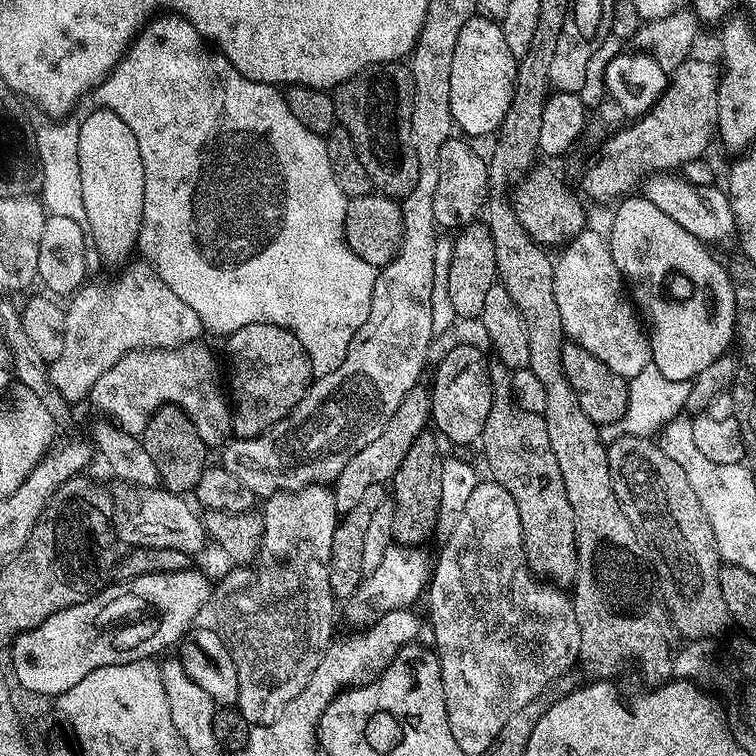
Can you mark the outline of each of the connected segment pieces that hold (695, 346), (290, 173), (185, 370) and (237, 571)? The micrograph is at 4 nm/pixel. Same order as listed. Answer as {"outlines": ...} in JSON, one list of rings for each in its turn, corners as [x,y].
{"outlines":[[[[643,194],[629,195],[616,206],[616,213],[612,216],[612,229],[607,229],[606,239],[625,285],[630,289],[635,307],[641,313],[648,312],[651,364],[674,382],[691,382],[698,374],[702,374],[702,370],[706,370],[706,366],[710,366],[710,362],[725,355],[729,351],[728,343],[734,340],[734,286],[727,267],[723,263],[720,265],[712,257],[713,249],[709,245],[694,238],[690,230],[682,230],[682,226],[678,226],[678,222],[674,222],[670,214],[662,214],[662,210],[658,210],[658,206],[654,206],[654,202],[650,202]]],[[[181,14],[153,15],[128,45],[124,59],[94,89],[95,96],[95,103],[99,107],[118,114],[118,118],[122,118],[122,122],[134,130],[134,138],[138,138],[138,154],[142,154],[142,170],[146,174],[139,243],[142,248],[144,244],[143,255],[155,268],[162,282],[166,282],[166,286],[170,286],[170,290],[174,290],[174,294],[178,294],[178,298],[182,298],[182,302],[194,310],[201,325],[207,331],[209,328],[214,335],[226,338],[234,330],[242,330],[242,326],[251,324],[282,326],[291,330],[298,342],[302,342],[313,377],[334,374],[334,370],[342,366],[342,358],[346,358],[354,334],[358,334],[370,314],[370,298],[374,294],[377,269],[362,262],[362,258],[354,255],[344,242],[344,219],[349,197],[345,196],[338,182],[334,182],[327,139],[306,130],[306,126],[302,126],[302,122],[290,114],[285,93],[279,87],[246,78],[225,56],[213,50],[209,41]]],[[[193,342],[190,344],[183,344],[181,348],[149,348],[142,352],[127,352],[122,359],[118,362],[114,362],[114,366],[110,366],[110,370],[106,370],[106,374],[102,374],[102,378],[98,378],[98,382],[94,382],[94,386],[90,393],[90,401],[92,400],[93,406],[96,407],[98,411],[105,412],[105,414],[109,416],[107,419],[111,421],[113,425],[120,428],[126,434],[130,434],[137,438],[143,437],[144,431],[146,430],[146,422],[152,417],[152,412],[155,408],[160,408],[163,404],[176,404],[188,415],[190,422],[194,422],[198,438],[202,438],[202,442],[208,445],[209,449],[219,449],[221,446],[227,444],[232,436],[232,410],[229,401],[226,399],[225,389],[222,387],[221,369],[220,372],[216,369],[216,360],[212,357],[211,350],[203,348],[202,345],[203,343]]],[[[313,486],[303,488],[297,492],[289,492],[287,494],[277,494],[267,497],[262,504],[262,531],[260,533],[260,548],[256,552],[256,559],[252,561],[250,567],[236,566],[228,572],[220,580],[220,585],[215,585],[214,600],[216,596],[216,608],[220,611],[220,624],[218,623],[218,631],[224,637],[224,644],[230,650],[230,654],[234,658],[234,666],[238,669],[238,698],[235,707],[238,708],[246,722],[251,726],[267,726],[275,724],[277,718],[282,714],[282,710],[286,710],[286,706],[290,706],[290,702],[294,702],[294,698],[298,698],[298,694],[302,694],[302,690],[306,690],[306,682],[310,682],[310,674],[314,674],[314,670],[318,670],[318,662],[322,662],[322,658],[326,654],[326,650],[332,644],[334,633],[332,633],[332,619],[336,616],[336,607],[338,601],[332,594],[330,586],[330,574],[332,573],[332,547],[334,546],[334,530],[338,523],[338,513],[336,503],[332,497],[332,488],[328,486]]]]}

